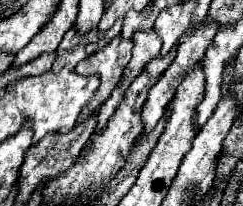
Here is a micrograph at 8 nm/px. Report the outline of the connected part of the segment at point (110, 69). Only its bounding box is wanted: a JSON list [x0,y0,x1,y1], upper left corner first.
[75,36,133,124]

